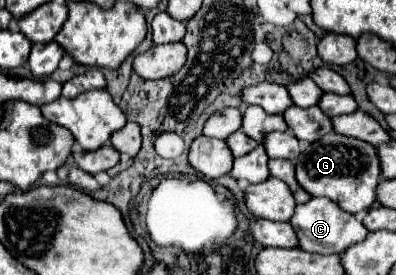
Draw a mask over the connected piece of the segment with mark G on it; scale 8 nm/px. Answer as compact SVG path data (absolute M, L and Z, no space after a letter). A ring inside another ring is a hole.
M334 132L326 134L318 142L310 144L296 160L296 180L298 184L310 194L310 196L324 196L336 202L344 212L358 214L368 210L376 200L374 200L374 188L380 180L380 164L378 164L378 154L372 144L364 144L362 140L346 138L346 136L334 136Z

